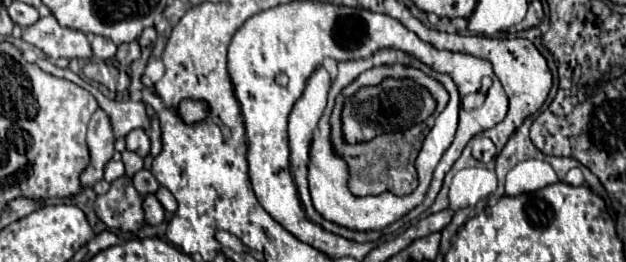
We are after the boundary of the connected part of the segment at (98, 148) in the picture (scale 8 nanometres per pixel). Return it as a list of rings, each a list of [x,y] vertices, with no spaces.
[[[98,109],[90,123],[88,123],[88,147],[90,147],[90,165],[82,173],[82,181],[86,187],[92,187],[98,179],[102,179],[102,169],[104,165],[112,159],[114,155],[114,133],[112,125],[108,121],[108,115]]]

